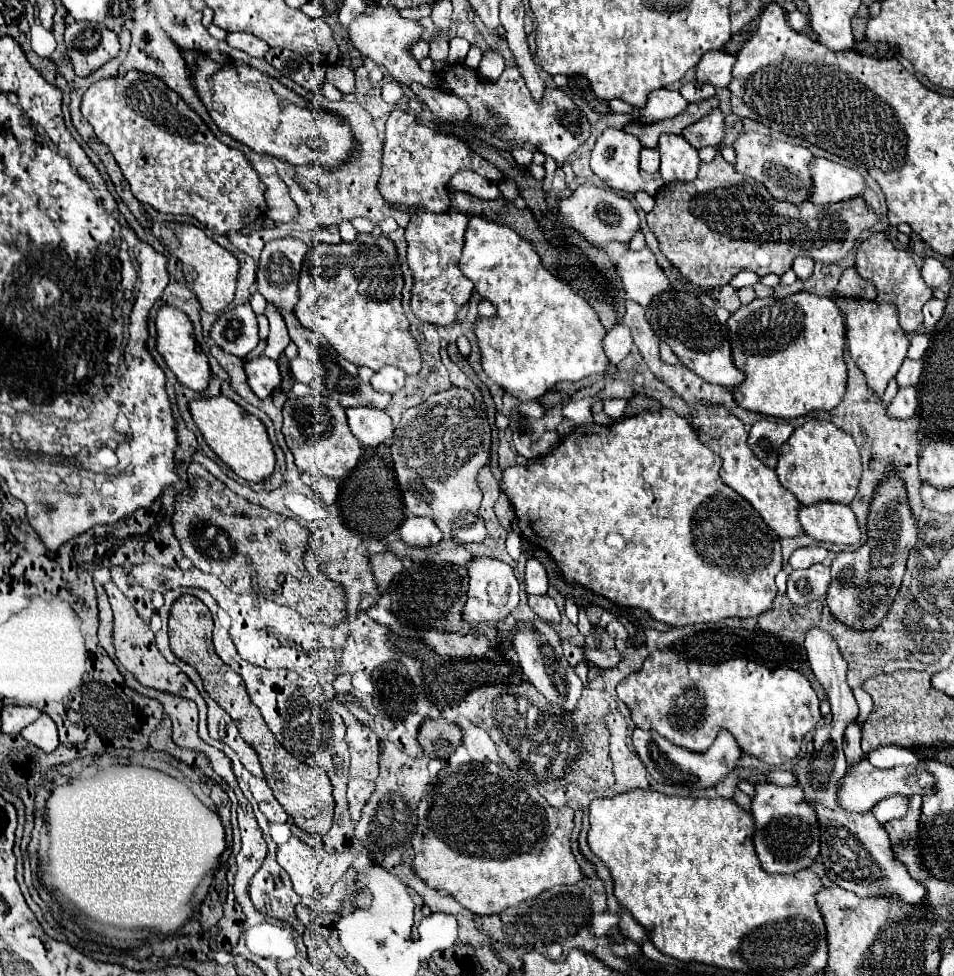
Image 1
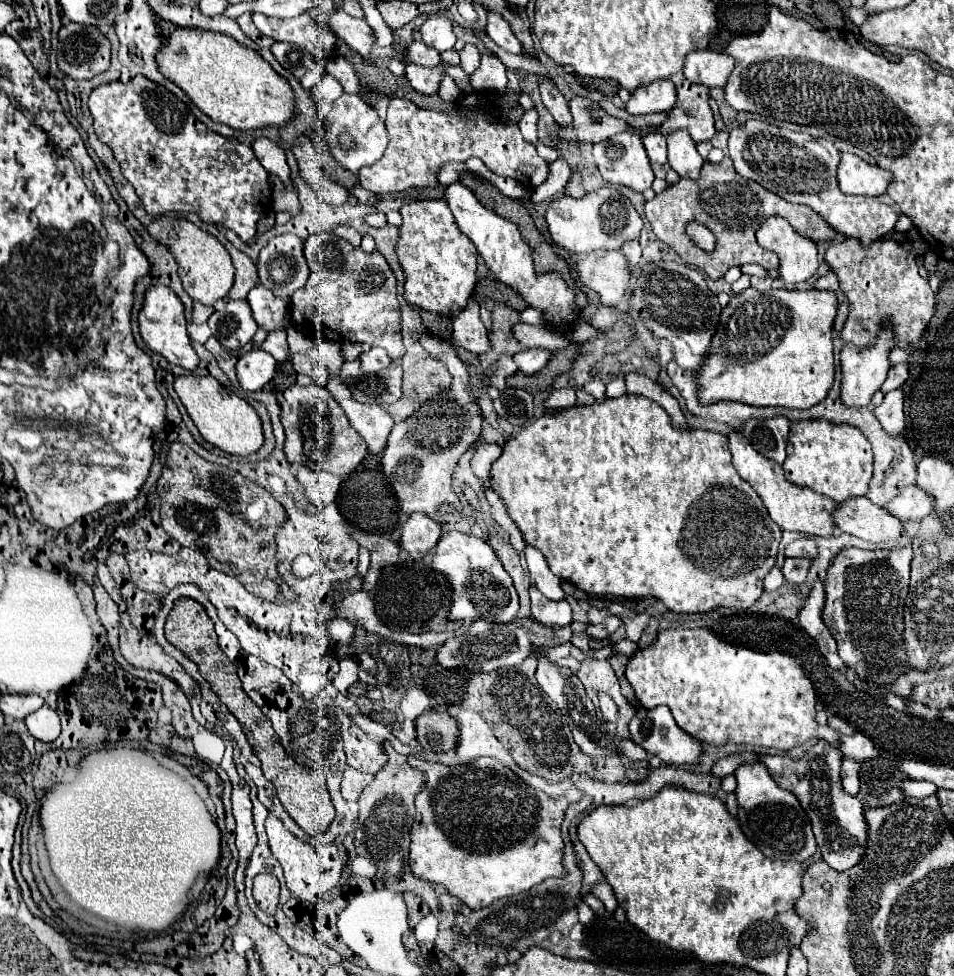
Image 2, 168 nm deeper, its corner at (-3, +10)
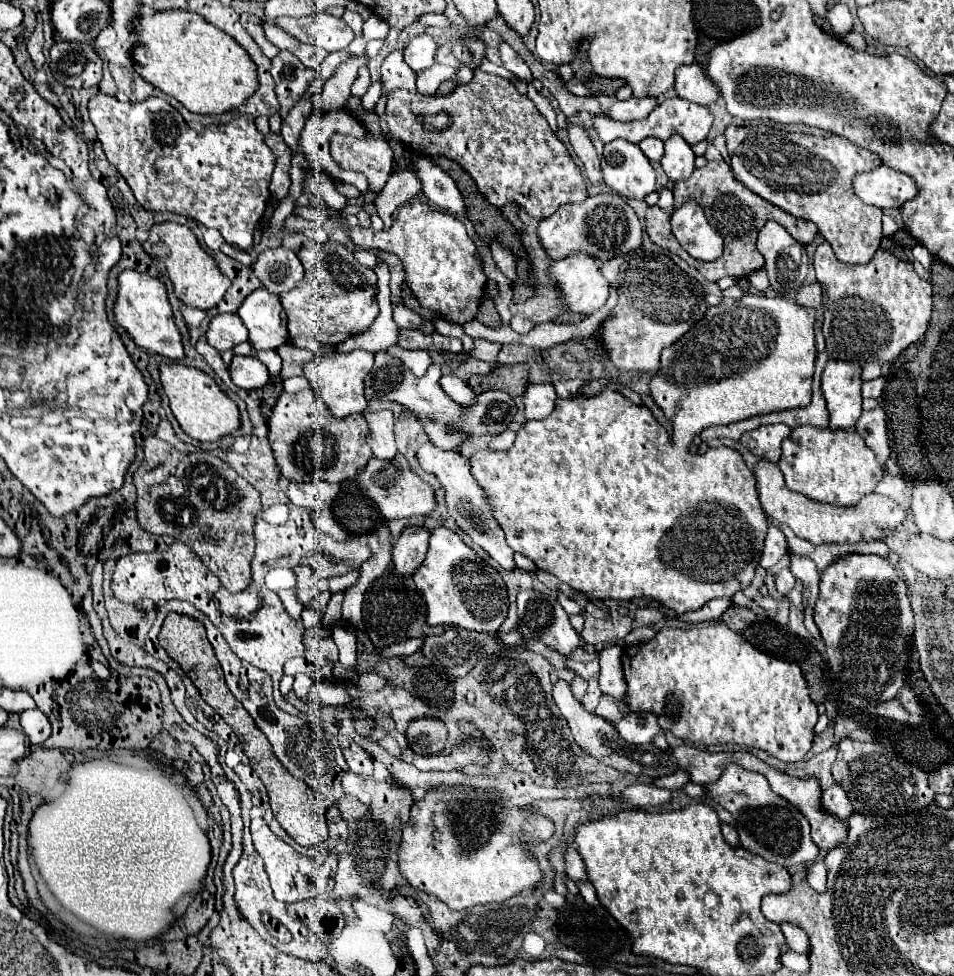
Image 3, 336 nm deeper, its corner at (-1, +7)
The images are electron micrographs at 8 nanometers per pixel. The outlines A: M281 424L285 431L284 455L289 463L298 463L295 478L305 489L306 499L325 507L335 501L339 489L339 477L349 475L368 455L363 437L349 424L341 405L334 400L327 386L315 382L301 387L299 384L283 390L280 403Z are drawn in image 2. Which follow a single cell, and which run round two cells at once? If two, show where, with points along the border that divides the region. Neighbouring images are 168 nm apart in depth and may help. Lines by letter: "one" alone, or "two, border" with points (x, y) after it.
A: two, border (305, 467), (325, 470), (335, 475)

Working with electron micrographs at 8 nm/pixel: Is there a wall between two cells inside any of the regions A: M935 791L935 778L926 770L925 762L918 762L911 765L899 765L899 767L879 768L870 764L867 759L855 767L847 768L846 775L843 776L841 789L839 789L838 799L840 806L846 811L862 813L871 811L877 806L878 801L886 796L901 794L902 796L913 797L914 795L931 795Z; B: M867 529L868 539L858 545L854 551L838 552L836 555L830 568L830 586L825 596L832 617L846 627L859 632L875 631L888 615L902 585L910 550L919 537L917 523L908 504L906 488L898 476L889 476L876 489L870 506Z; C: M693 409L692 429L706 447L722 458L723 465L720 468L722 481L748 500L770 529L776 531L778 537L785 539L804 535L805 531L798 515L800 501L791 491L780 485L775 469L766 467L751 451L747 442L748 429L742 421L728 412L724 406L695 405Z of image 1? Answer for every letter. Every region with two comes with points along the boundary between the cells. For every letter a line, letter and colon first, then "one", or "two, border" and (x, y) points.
A: one
B: one
C: one

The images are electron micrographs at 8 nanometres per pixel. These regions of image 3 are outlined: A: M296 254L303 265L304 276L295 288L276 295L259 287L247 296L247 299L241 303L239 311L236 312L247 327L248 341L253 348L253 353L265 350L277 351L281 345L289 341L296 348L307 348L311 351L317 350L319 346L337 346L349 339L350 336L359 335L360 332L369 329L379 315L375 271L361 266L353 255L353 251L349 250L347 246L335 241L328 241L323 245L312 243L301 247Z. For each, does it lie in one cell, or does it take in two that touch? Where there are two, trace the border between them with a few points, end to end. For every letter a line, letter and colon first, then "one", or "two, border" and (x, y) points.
A: two, border (277, 295), (280, 305), (286, 314), (287, 334), (290, 340)

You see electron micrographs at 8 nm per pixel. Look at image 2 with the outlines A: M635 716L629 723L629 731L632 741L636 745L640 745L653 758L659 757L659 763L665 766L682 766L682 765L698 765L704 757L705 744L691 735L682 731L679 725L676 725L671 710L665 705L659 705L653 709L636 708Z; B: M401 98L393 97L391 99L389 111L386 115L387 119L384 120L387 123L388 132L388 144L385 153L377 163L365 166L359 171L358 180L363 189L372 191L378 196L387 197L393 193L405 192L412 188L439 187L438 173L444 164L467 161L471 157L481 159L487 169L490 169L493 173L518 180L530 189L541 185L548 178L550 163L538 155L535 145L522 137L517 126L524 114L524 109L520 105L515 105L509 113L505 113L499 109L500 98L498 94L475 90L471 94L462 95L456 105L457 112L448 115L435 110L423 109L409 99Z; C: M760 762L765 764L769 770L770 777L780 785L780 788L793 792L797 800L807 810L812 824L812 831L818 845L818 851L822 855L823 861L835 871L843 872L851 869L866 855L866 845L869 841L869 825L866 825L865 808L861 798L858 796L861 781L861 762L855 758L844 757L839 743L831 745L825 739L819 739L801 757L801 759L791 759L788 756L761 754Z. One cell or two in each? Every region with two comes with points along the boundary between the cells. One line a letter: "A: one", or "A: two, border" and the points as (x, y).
A: one
B: one
C: two, border (844, 758), (840, 762), (841, 784), (847, 792), (857, 796)

